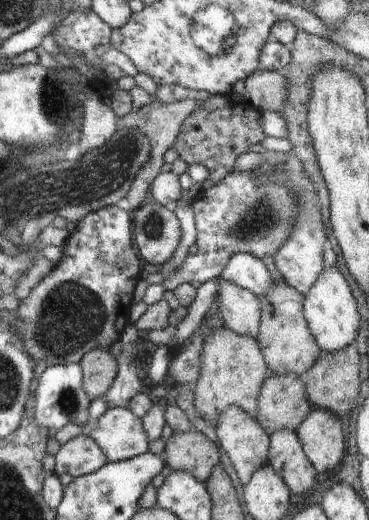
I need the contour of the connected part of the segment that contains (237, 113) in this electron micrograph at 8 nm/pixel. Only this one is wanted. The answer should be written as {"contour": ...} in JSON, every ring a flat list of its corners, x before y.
{"contour":[[247,102,232,106,227,104,220,110,198,107,184,119,173,144,174,152,178,154,178,159,184,160,189,166,206,166,209,172,208,184,214,185,233,170,234,162,240,154,260,149,260,142,267,137,260,126,260,113,260,110]]}

